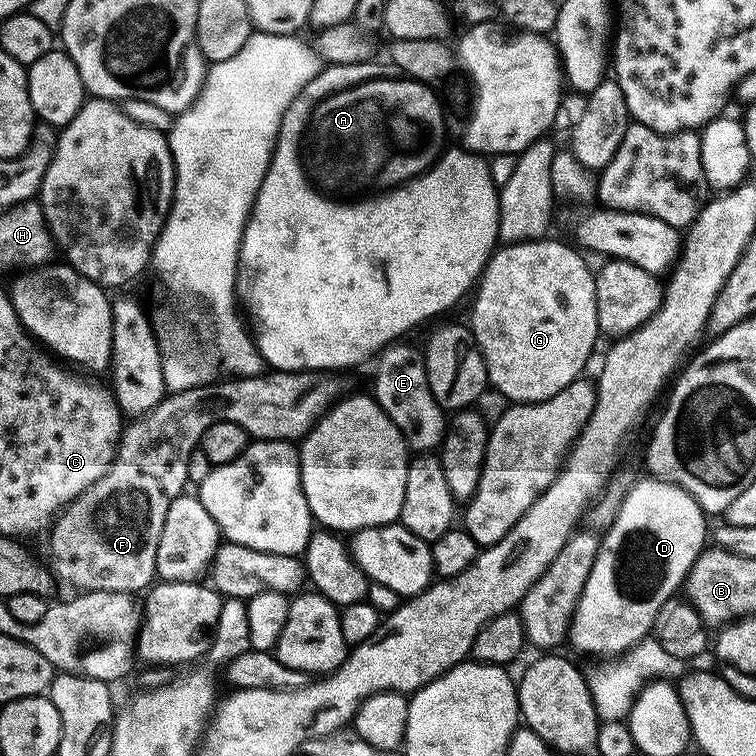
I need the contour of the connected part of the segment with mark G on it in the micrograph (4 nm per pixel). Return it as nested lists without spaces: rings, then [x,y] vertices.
[[[550,239],[523,240],[497,247],[474,288],[476,301],[472,304],[470,331],[484,355],[489,385],[493,389],[496,387],[508,402],[533,404],[535,400],[558,394],[558,390],[581,379],[583,372],[580,371],[587,366],[600,332],[593,269],[588,269],[587,262],[571,243]]]

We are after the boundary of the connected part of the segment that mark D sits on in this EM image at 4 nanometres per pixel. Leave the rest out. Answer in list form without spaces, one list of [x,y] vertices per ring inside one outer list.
[[[655,478],[647,479],[638,481],[633,488],[629,487],[625,491],[624,499],[620,502],[620,508],[616,512],[616,517],[613,518],[611,524],[607,525],[605,532],[608,533],[603,533],[600,549],[598,550],[598,558],[594,558],[594,566],[590,570],[590,578],[586,578],[586,586],[582,590],[578,606],[572,614],[572,621],[566,635],[567,643],[572,643],[572,648],[576,652],[589,652],[592,656],[612,656],[615,652],[624,654],[645,639],[653,631],[656,616],[662,610],[663,604],[681,591],[682,585],[688,579],[688,571],[692,569],[694,562],[700,557],[701,552],[706,547],[706,541],[704,541],[704,519],[706,519],[706,513],[703,508],[698,506],[691,494],[677,487],[676,484],[667,484],[664,480]]]

